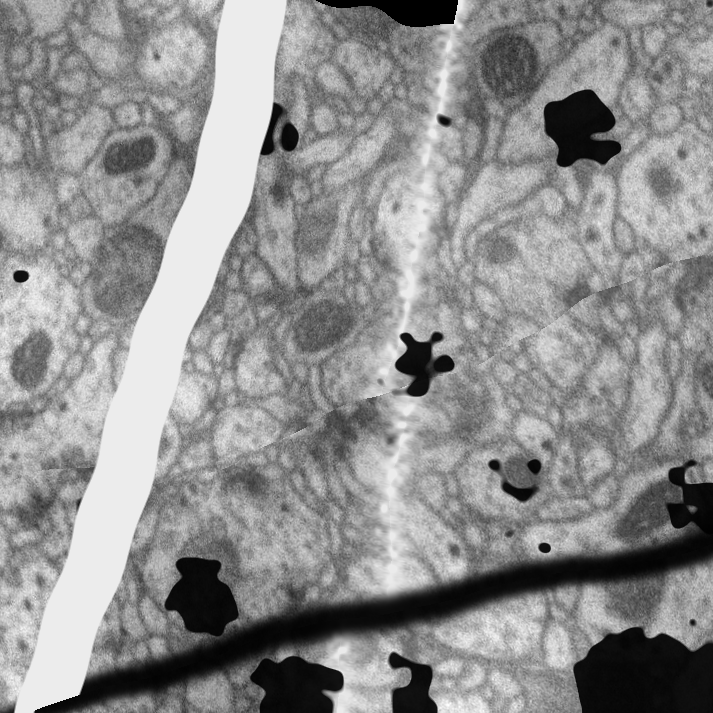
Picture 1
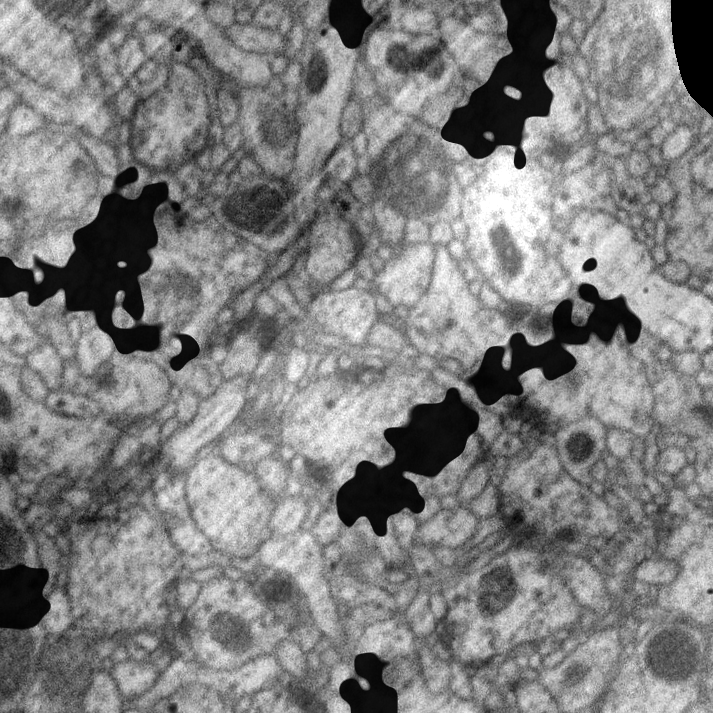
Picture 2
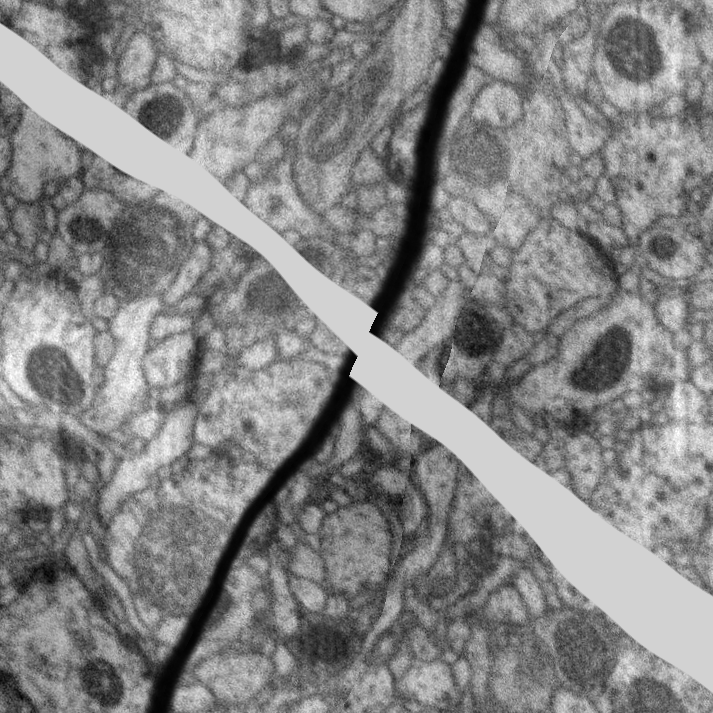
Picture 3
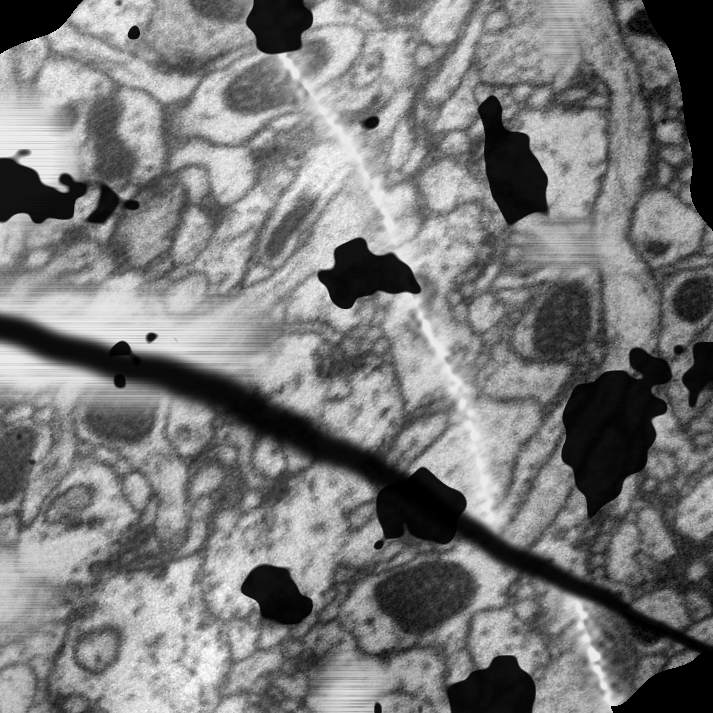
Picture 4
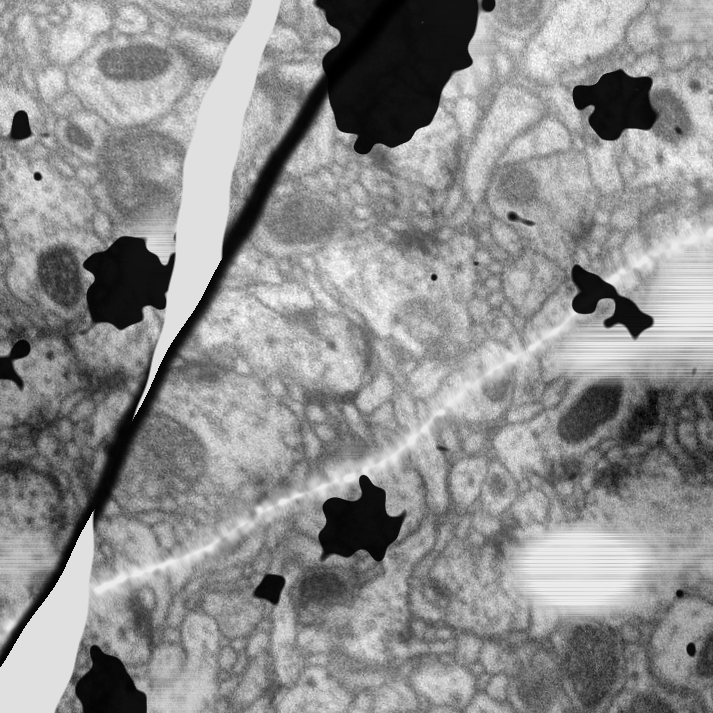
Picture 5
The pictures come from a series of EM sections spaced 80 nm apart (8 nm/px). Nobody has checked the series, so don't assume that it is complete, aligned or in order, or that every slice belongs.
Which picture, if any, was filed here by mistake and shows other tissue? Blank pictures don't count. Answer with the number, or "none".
4

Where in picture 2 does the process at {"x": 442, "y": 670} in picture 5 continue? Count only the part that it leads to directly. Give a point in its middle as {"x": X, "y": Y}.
{"x": 133, "y": 679}

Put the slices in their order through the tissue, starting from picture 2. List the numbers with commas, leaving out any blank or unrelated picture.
2, 1, 5, 3

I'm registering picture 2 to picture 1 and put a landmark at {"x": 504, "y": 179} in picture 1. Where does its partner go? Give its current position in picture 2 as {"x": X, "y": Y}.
{"x": 72, "y": 97}

